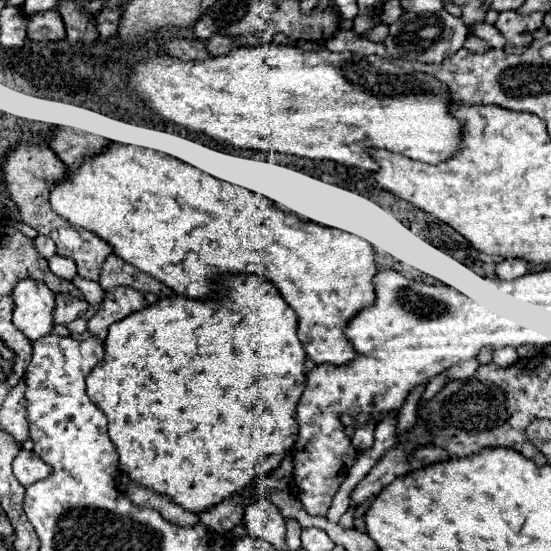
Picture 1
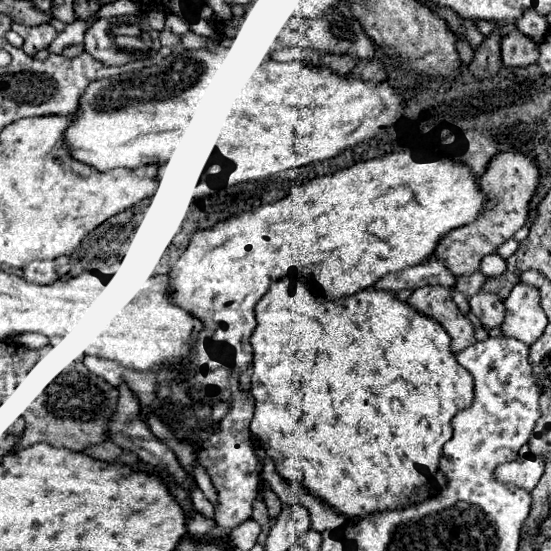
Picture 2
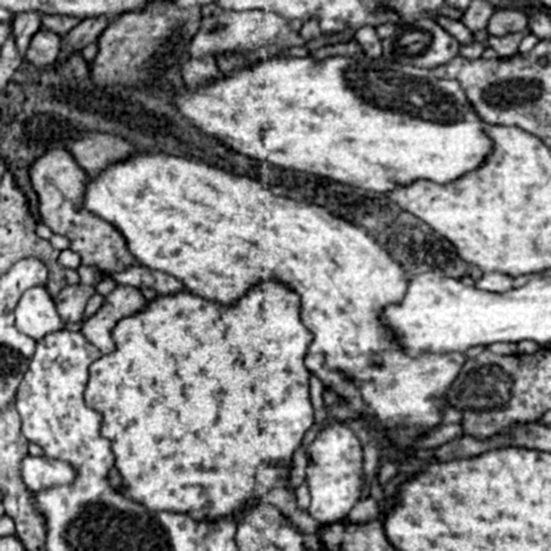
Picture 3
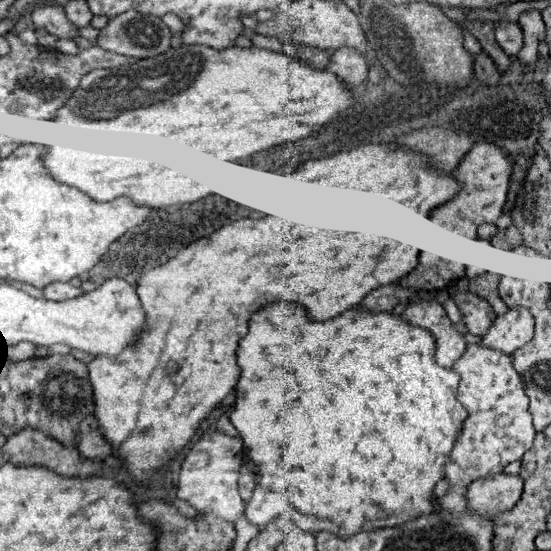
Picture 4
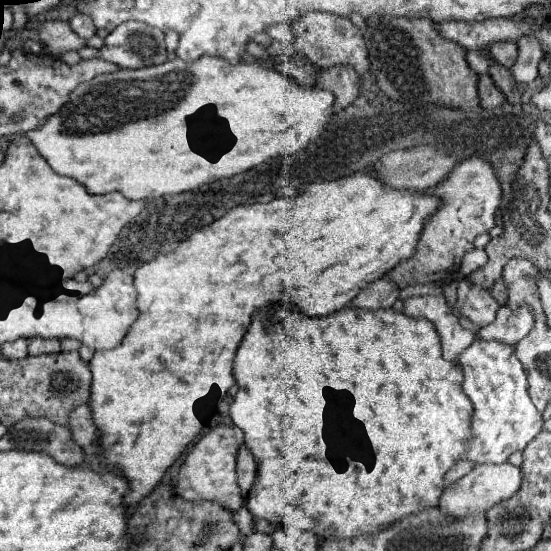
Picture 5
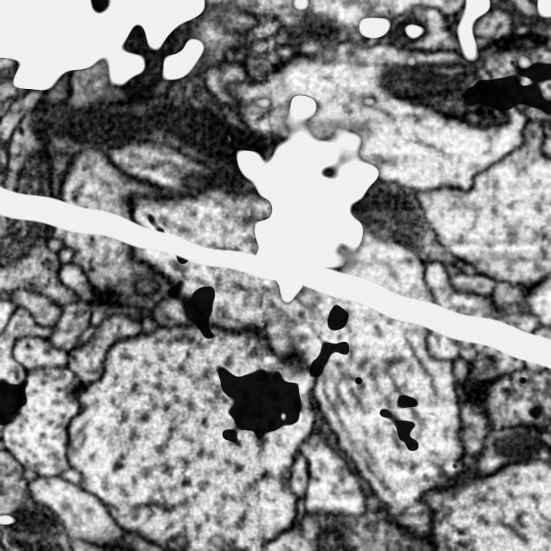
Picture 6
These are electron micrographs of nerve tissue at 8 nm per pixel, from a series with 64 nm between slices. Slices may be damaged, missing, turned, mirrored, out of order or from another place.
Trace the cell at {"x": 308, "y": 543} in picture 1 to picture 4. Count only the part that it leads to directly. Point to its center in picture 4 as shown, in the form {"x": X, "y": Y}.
{"x": 349, "y": 419}

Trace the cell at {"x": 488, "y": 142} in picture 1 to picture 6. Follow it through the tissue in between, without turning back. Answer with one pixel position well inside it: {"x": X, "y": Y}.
{"x": 510, "y": 230}

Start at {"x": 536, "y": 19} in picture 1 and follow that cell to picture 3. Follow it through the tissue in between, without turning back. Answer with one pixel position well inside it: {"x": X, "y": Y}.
{"x": 507, "y": 46}

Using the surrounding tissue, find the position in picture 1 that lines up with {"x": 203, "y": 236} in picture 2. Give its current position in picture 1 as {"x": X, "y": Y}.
{"x": 353, "y": 243}

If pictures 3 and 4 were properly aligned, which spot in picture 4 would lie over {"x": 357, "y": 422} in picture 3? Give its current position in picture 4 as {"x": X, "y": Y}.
{"x": 192, "y": 427}

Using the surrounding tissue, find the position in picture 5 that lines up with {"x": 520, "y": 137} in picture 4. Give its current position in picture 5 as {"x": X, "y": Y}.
{"x": 518, "y": 148}

